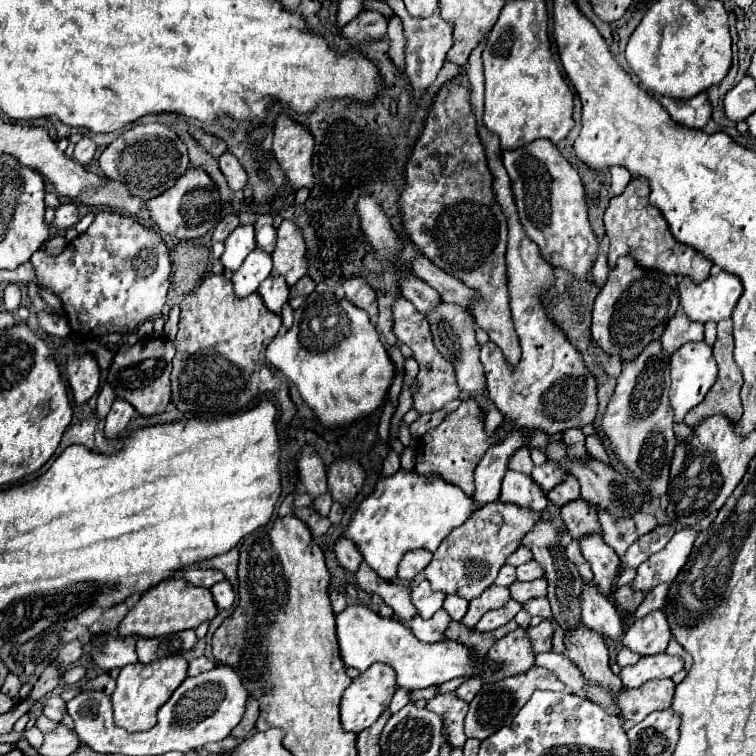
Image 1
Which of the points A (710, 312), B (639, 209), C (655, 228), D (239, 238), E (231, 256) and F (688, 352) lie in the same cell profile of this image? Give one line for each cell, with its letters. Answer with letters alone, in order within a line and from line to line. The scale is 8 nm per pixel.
A
B C
D E
F

